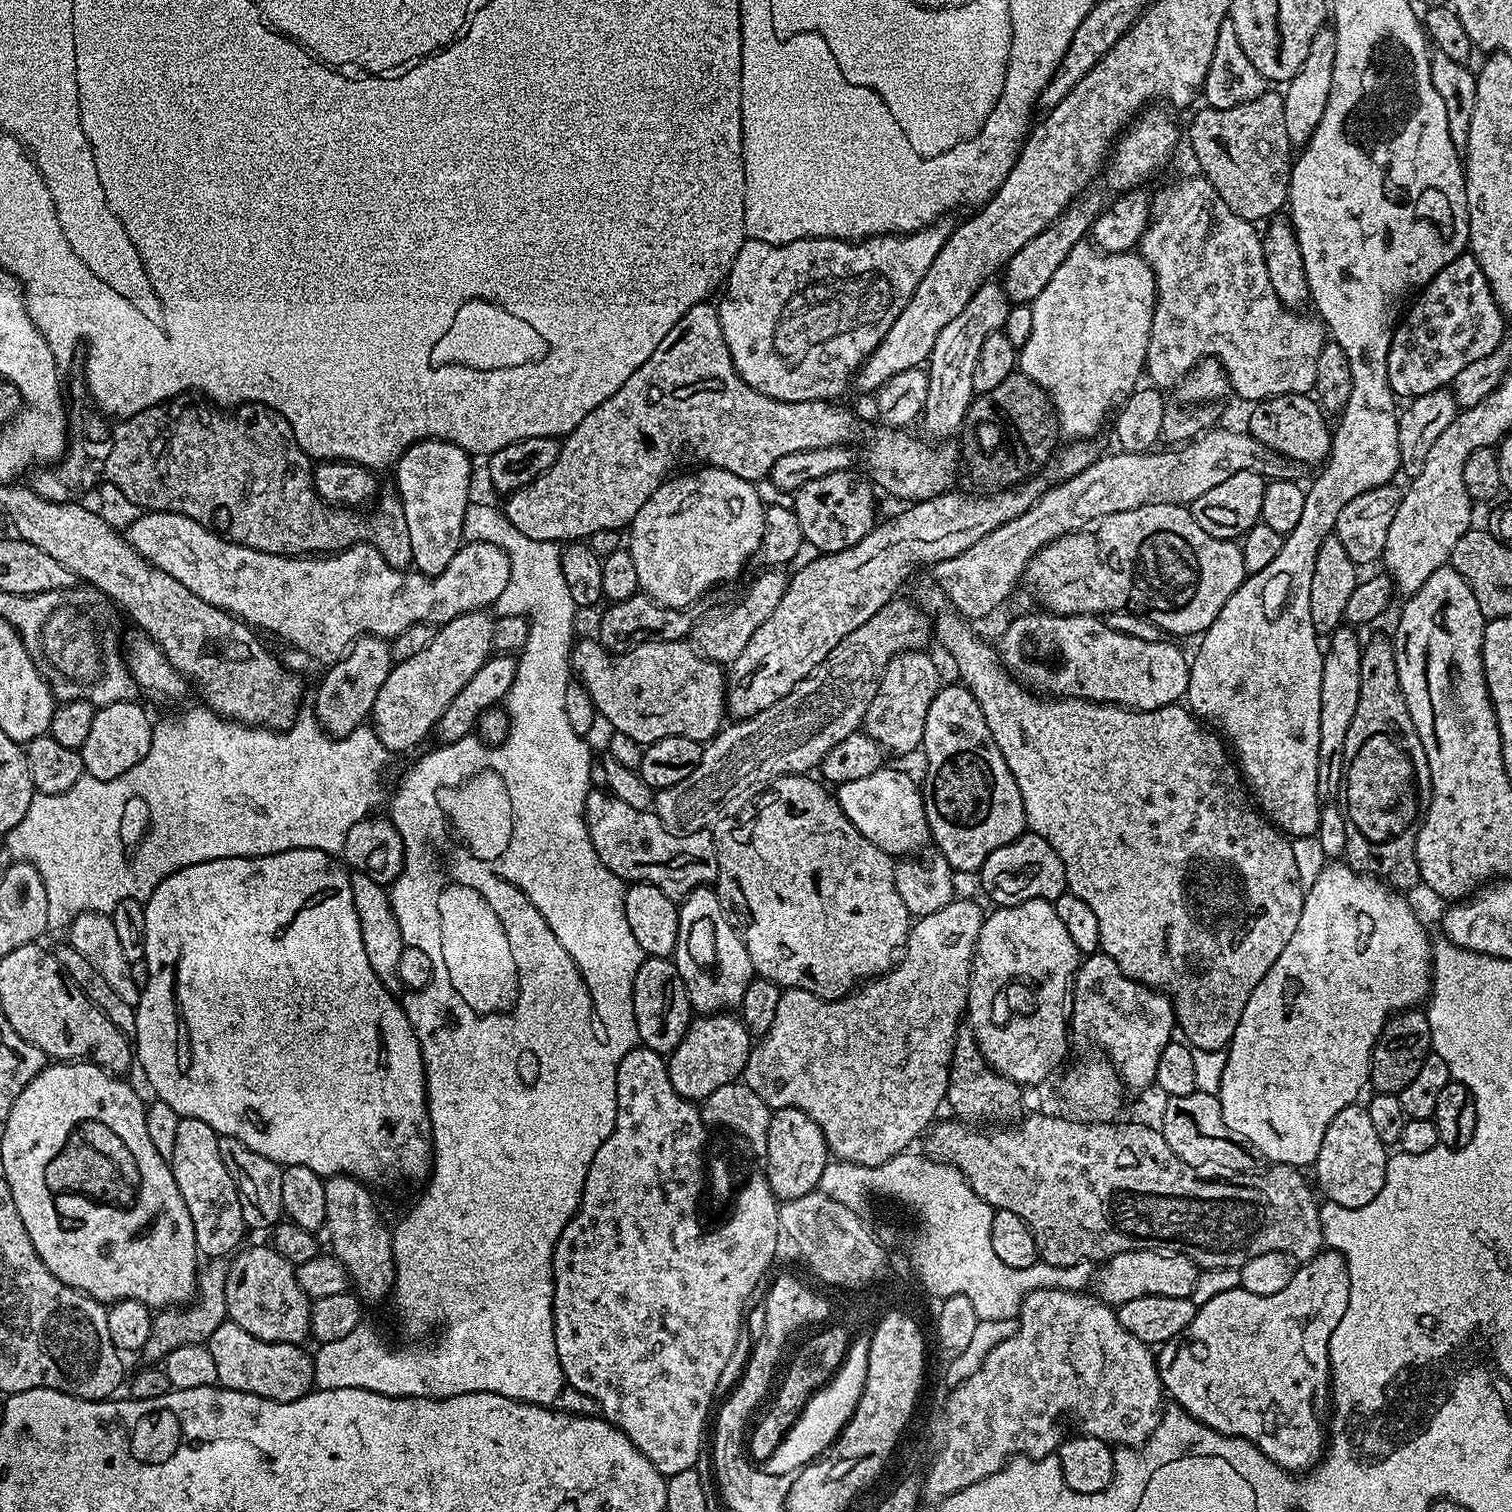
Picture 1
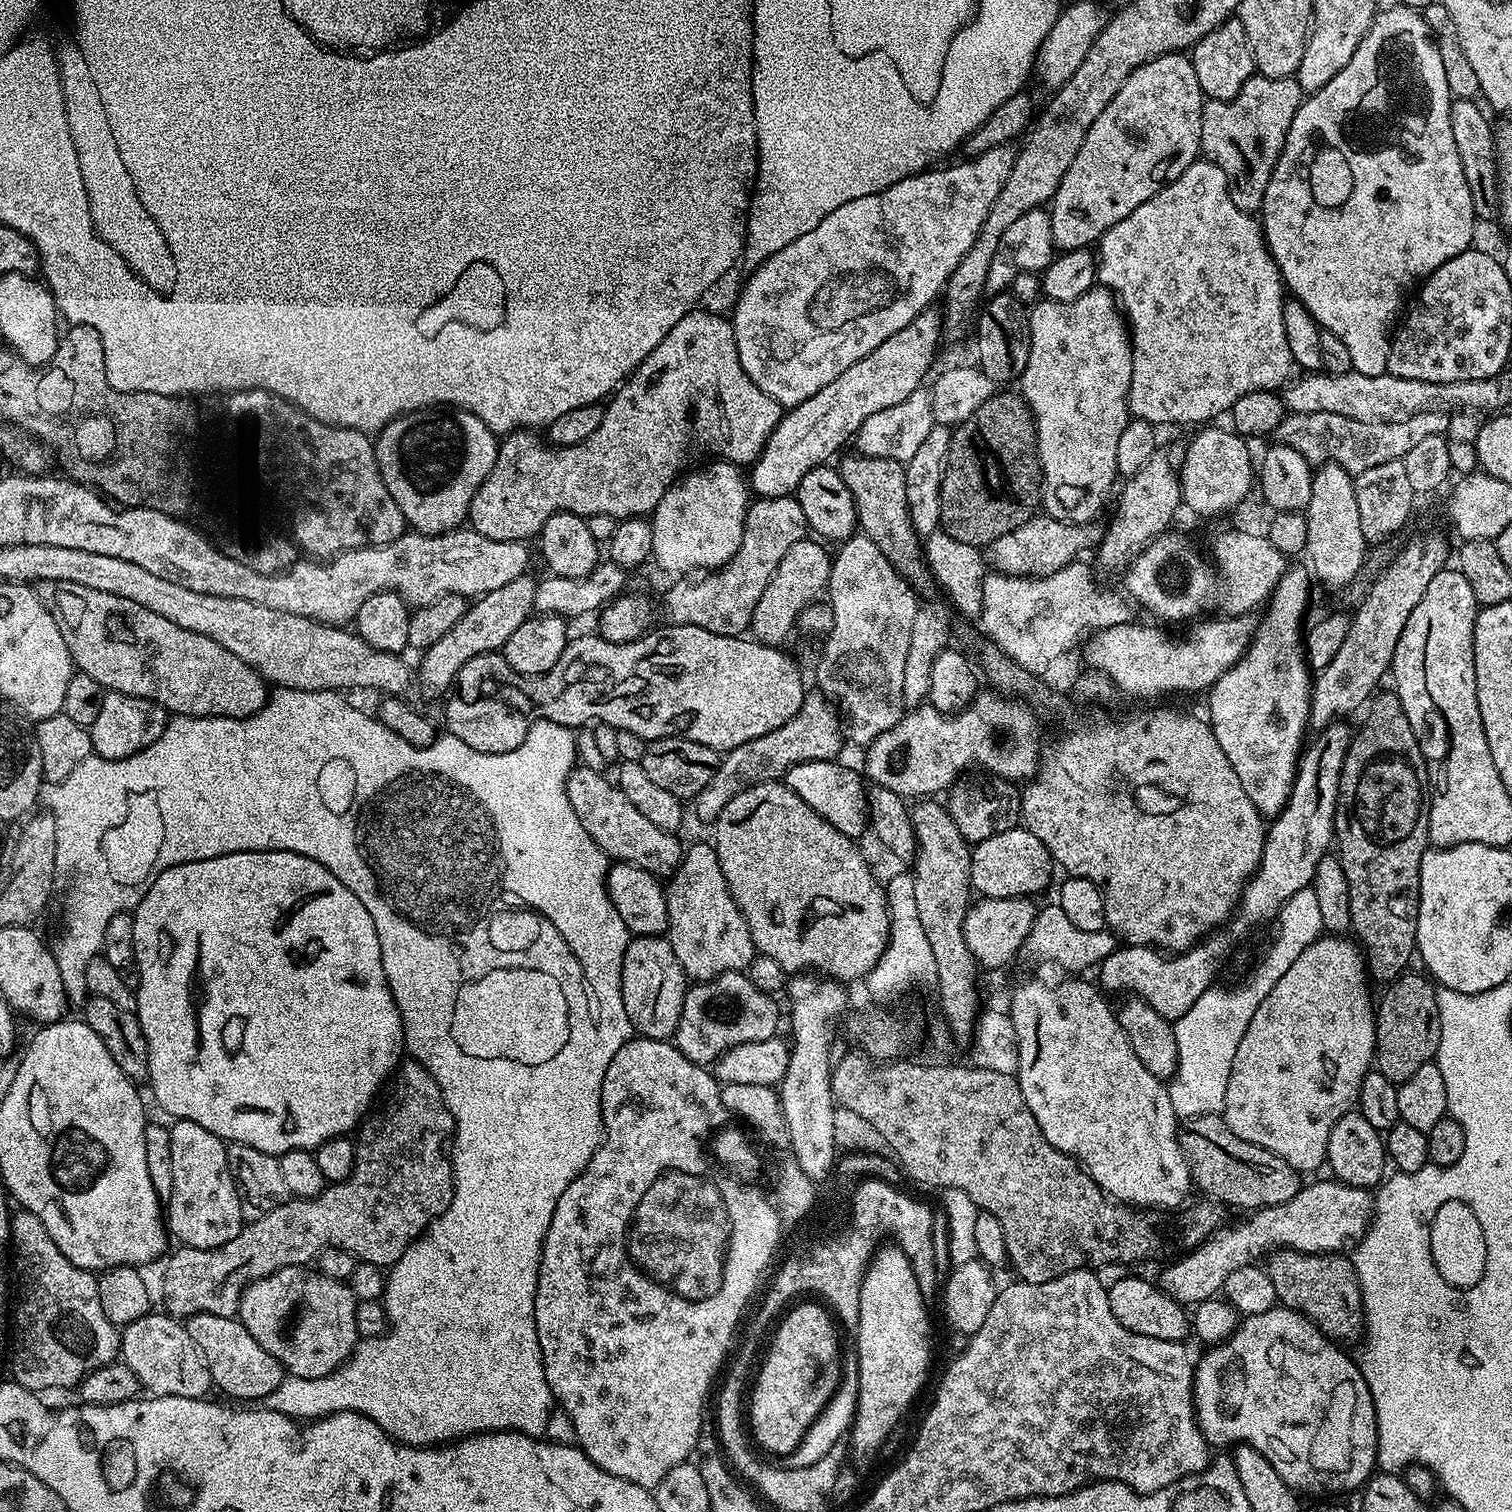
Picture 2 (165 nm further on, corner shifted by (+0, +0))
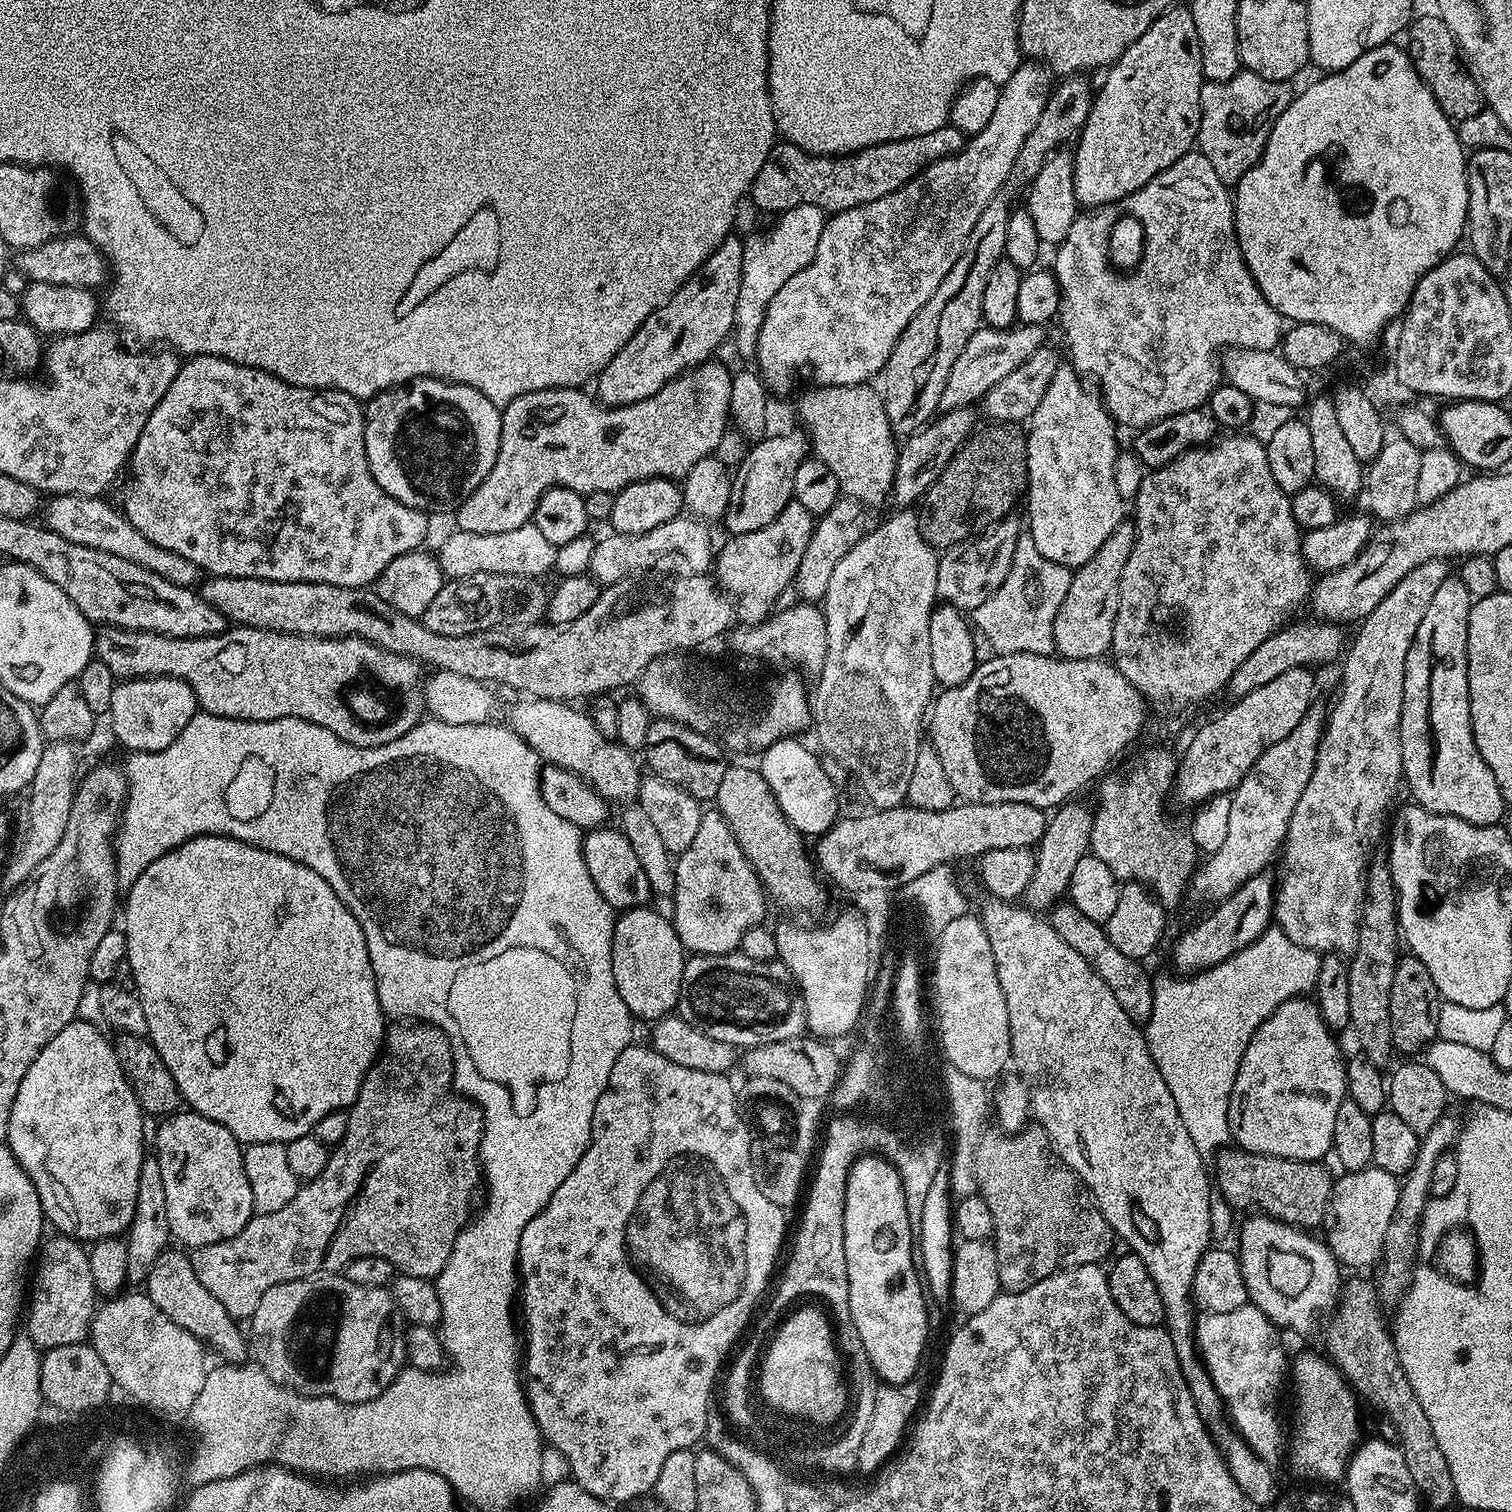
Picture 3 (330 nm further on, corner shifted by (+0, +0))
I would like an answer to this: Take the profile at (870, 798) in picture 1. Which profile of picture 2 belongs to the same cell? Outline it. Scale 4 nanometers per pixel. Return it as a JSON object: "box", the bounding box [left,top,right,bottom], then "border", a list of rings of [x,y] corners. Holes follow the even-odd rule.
{"box":[786,760,869,838],"border":[[[811,760],[802,762],[788,771],[786,783],[806,806],[810,806],[830,826],[834,826],[842,834],[853,838],[860,838],[869,827],[868,798],[866,784],[852,768],[840,764],[836,760]],[[864,783],[864,784],[863,784]]]}

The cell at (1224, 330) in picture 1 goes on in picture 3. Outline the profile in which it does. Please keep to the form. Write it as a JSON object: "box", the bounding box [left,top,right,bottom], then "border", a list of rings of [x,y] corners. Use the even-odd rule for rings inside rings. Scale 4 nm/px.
{"box":[1050,150,1282,430],"border":[[[1198,150],[1187,152],[1174,166],[1162,170],[1146,186],[1142,186],[1134,194],[1130,194],[1126,201],[1127,215],[1133,216],[1140,224],[1144,232],[1144,253],[1140,256],[1135,268],[1127,274],[1112,267],[1112,261],[1108,258],[1108,247],[1110,246],[1110,234],[1112,233],[1112,221],[1114,212],[1111,207],[1105,206],[1095,210],[1085,211],[1077,215],[1076,221],[1070,226],[1070,230],[1064,239],[1055,245],[1056,261],[1050,265],[1051,271],[1056,277],[1060,287],[1060,311],[1058,321],[1064,336],[1068,339],[1068,352],[1072,355],[1071,367],[1085,377],[1093,376],[1100,383],[1099,395],[1102,397],[1103,407],[1107,408],[1109,414],[1117,425],[1124,424],[1131,430],[1139,430],[1147,424],[1158,422],[1162,418],[1170,418],[1174,414],[1189,412],[1195,408],[1203,409],[1208,403],[1210,394],[1222,382],[1222,353],[1225,350],[1239,350],[1249,348],[1250,350],[1273,351],[1282,339],[1282,317],[1270,302],[1262,294],[1262,290],[1254,282],[1250,270],[1244,261],[1244,255],[1240,249],[1240,243],[1236,237],[1236,210],[1233,197],[1230,195],[1229,185],[1214,174],[1214,166]]]}

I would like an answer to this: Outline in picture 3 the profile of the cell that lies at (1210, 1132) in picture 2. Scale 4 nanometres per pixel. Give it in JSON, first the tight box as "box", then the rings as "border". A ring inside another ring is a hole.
{"box":[1214,1146,1334,1230],"border":[[[1229,1146],[1217,1152],[1214,1163],[1215,1187],[1233,1210],[1252,1208],[1248,1210],[1305,1230],[1316,1230],[1329,1215],[1334,1176],[1328,1173],[1327,1163],[1263,1156],[1257,1152],[1245,1152],[1239,1146]]]}

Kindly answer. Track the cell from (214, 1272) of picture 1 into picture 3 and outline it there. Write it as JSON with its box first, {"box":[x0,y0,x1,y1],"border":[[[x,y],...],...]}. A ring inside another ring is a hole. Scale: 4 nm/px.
{"box":[190,1022,484,1321],"border":[[[396,1022],[385,1031],[385,1041],[382,1045],[383,1054],[373,1064],[367,1072],[358,1098],[353,1102],[352,1107],[347,1109],[348,1125],[346,1134],[340,1144],[331,1149],[326,1170],[318,1178],[301,1183],[298,1194],[282,1206],[274,1214],[256,1214],[251,1220],[242,1226],[234,1238],[226,1238],[222,1242],[214,1242],[210,1246],[202,1246],[191,1253],[190,1259],[194,1268],[194,1274],[198,1274],[198,1282],[226,1306],[226,1310],[237,1321],[247,1321],[258,1310],[258,1302],[262,1299],[262,1294],[270,1290],[270,1286],[290,1282],[291,1280],[306,1280],[310,1276],[320,1273],[336,1274],[343,1269],[345,1264],[349,1264],[354,1258],[363,1256],[377,1256],[386,1258],[396,1267],[397,1273],[406,1276],[422,1276],[434,1278],[446,1266],[450,1258],[450,1250],[454,1250],[456,1236],[469,1223],[473,1215],[472,1195],[476,1192],[476,1187],[482,1184],[482,1169],[480,1166],[480,1143],[484,1133],[484,1115],[482,1110],[467,1097],[461,1097],[454,1091],[452,1047],[443,1031],[432,1025],[423,1022]]]}

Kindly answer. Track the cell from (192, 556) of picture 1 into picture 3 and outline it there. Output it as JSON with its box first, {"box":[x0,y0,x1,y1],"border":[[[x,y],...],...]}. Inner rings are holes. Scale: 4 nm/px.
{"box":[42,496,201,588],"border":[[[52,496],[49,501],[48,513],[42,517],[43,523],[50,530],[62,534],[62,538],[70,538],[70,542],[78,542],[78,546],[90,546],[94,550],[106,550],[106,554],[118,554],[118,558],[126,558],[126,562],[138,562],[138,566],[146,566],[146,570],[154,570],[154,574],[183,588],[191,588],[201,579],[201,569],[194,562],[176,552],[159,548],[130,523],[123,511],[116,509],[115,512],[107,504],[107,499],[95,496]]]}

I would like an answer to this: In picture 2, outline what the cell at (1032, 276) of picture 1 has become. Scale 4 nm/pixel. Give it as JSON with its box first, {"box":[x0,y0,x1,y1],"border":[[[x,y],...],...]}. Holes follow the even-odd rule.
{"box":[1050,52,1206,252],"border":[[[1165,52],[1150,62],[1139,64],[1114,94],[1112,101],[1094,118],[1094,126],[1086,134],[1070,170],[1062,178],[1050,201],[1052,243],[1060,252],[1069,252],[1095,245],[1126,214],[1134,214],[1142,202],[1154,198],[1170,182],[1174,182],[1201,155],[1202,110],[1206,103],[1198,86],[1191,59],[1184,52]]]}

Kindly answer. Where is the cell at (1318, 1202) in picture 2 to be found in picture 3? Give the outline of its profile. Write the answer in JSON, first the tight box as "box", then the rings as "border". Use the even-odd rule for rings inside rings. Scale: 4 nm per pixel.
{"box":[1326,1166,1401,1269],"border":[[[1375,1166],[1357,1172],[1345,1171],[1343,1175],[1341,1180],[1339,1177],[1332,1185],[1326,1243],[1345,1269],[1379,1265],[1384,1255],[1386,1234],[1398,1206],[1401,1181],[1394,1174]]]}

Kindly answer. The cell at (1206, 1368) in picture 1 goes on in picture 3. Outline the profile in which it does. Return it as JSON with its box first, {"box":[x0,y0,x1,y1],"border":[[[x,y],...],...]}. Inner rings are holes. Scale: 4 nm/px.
{"box":[1286,1352,1361,1486],"border":[[[1304,1352],[1290,1364],[1290,1388],[1296,1395],[1296,1413],[1292,1416],[1290,1443],[1286,1448],[1288,1464],[1308,1480],[1321,1480],[1321,1485],[1336,1486],[1345,1479],[1352,1453],[1361,1443],[1360,1407],[1353,1387],[1344,1379],[1331,1359],[1316,1352]]]}

